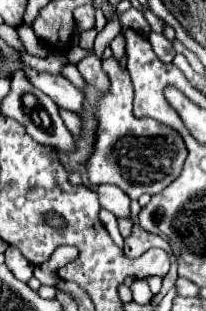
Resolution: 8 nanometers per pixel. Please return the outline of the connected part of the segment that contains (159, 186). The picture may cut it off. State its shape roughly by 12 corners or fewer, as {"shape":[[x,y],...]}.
{"shape":[[105,59],[89,183],[129,199],[161,193],[183,169],[183,139],[133,117],[133,85]]}

